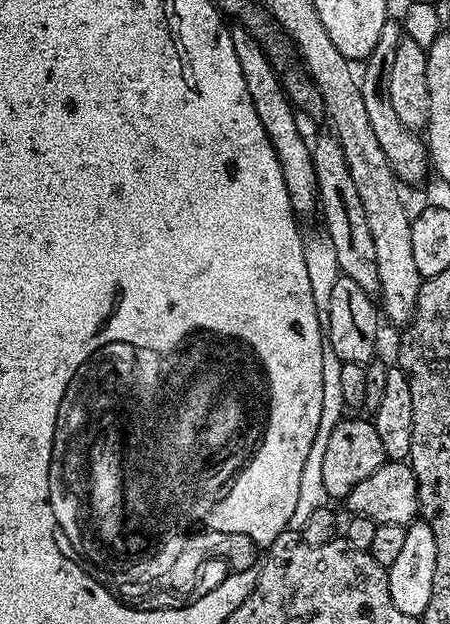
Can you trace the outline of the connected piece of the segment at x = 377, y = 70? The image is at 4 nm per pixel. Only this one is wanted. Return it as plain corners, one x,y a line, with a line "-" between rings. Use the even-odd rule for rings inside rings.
390,20
382,28
382,36
378,44
374,44
374,52
363,63
359,75
362,88
362,101
366,103
366,113
370,116
370,124
374,128
374,136
378,136
378,144
382,144
382,152
386,152
386,160
390,160
390,168
394,168
396,177
401,183
420,182
430,174
430,159
425,139
415,130
408,130
398,115
394,113
394,104
390,104
390,68
394,65
394,52
398,52
398,44
402,37
402,26
399,21

